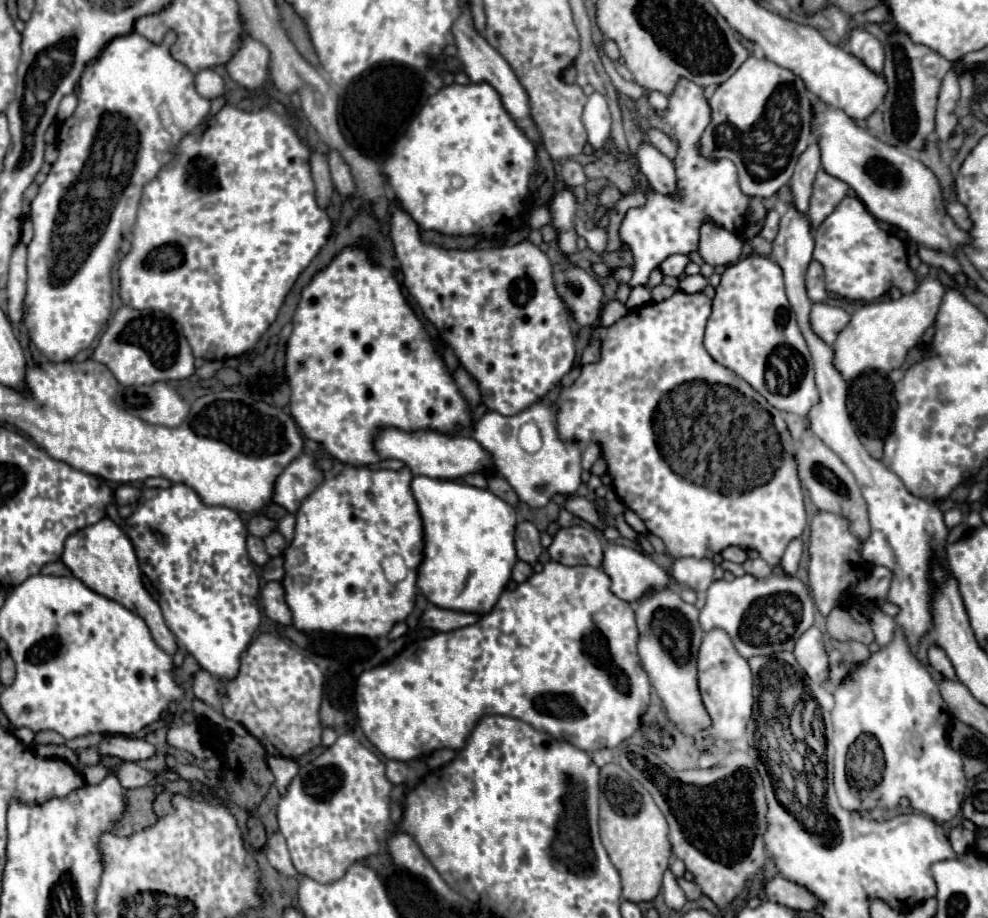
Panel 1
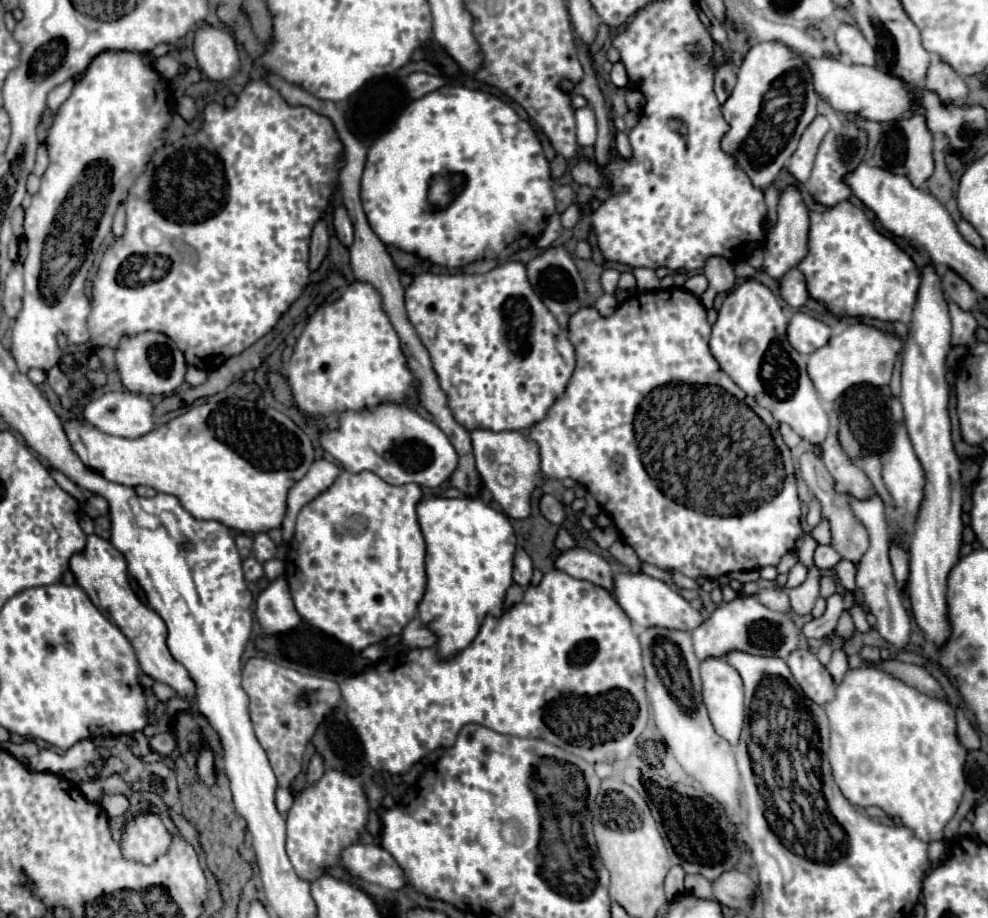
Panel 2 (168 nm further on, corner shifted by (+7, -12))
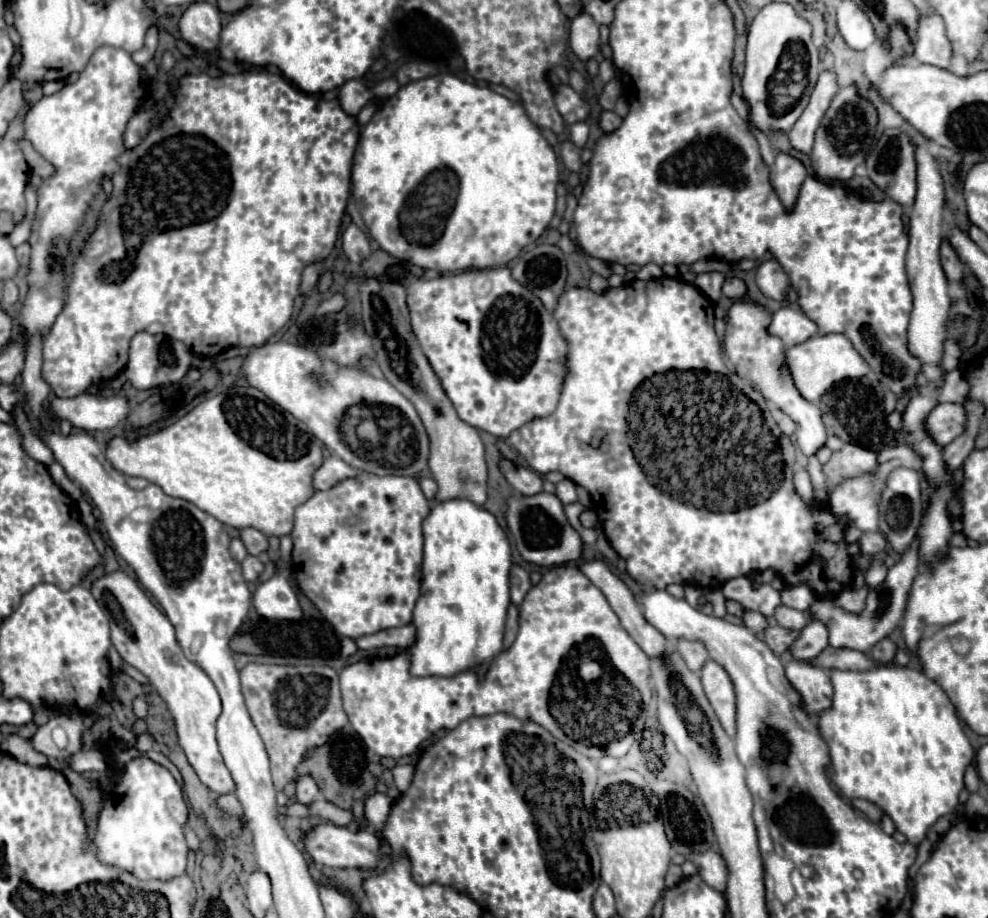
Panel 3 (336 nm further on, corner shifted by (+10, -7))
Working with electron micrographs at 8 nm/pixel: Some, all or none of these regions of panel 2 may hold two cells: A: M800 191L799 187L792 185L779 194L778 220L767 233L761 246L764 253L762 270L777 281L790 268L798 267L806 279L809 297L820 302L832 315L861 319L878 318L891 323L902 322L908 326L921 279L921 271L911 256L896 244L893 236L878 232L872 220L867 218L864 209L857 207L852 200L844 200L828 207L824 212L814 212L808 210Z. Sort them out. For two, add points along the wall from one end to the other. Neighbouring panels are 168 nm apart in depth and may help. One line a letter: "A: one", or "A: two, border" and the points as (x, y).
A: two, border (809, 211), (807, 251), (796, 264), (797, 266)

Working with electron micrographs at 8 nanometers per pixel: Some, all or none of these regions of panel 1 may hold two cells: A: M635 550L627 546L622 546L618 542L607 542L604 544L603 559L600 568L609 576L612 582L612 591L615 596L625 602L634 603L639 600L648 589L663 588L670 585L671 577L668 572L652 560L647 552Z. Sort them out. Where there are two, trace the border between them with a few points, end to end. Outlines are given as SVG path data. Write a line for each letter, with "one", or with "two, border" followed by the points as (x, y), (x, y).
A: one

